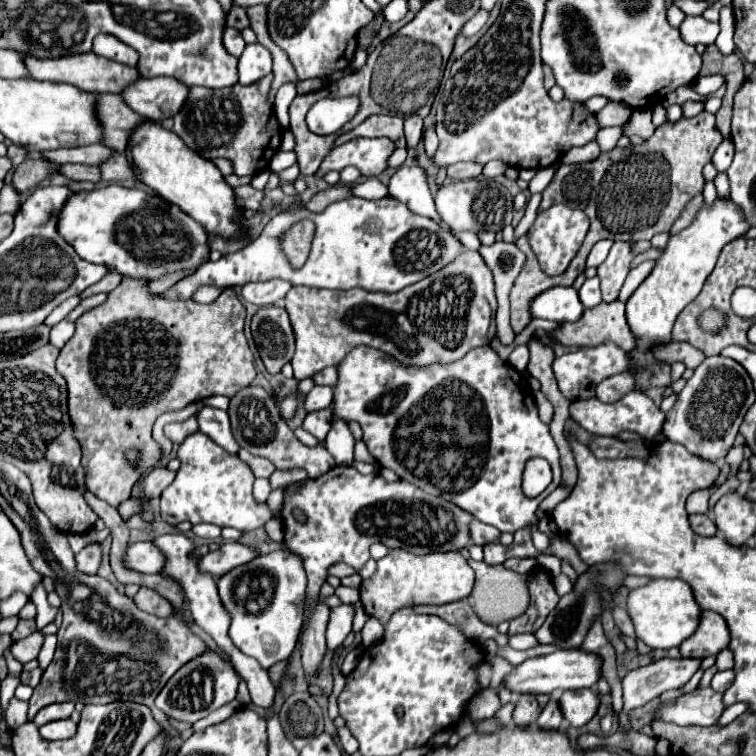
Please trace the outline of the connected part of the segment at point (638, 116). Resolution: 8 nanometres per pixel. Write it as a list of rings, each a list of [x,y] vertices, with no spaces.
[[[633,109],[631,119],[623,127],[625,137],[639,135],[643,139],[649,139],[653,135],[653,131],[655,131],[655,125],[651,123],[651,111],[649,109]]]

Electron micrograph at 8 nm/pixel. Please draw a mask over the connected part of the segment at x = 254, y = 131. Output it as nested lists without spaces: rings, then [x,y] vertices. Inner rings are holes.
[[[265,75],[253,85],[233,85],[227,89],[191,87],[187,103],[175,117],[165,119],[161,125],[183,139],[183,143],[205,159],[227,157],[233,161],[235,175],[257,175],[265,171],[279,151],[283,127],[269,103],[273,75]]]

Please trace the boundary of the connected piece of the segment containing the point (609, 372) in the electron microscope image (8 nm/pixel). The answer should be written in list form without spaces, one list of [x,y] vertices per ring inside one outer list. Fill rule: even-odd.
[[[603,343],[599,347],[585,347],[585,349],[577,349],[573,353],[565,353],[561,357],[557,357],[551,367],[553,367],[553,373],[555,373],[555,379],[559,383],[561,393],[569,401],[577,401],[577,399],[593,397],[595,395],[595,387],[603,379],[613,377],[613,375],[623,373],[623,371],[629,371],[629,361],[625,357],[625,351],[621,351],[617,345],[611,345],[611,343],[605,345]]]

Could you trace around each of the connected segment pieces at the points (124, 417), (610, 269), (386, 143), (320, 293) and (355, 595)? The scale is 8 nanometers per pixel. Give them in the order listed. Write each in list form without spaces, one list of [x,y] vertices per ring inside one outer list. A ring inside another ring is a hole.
[[[123,277],[121,285],[109,293],[105,303],[101,303],[101,305],[93,307],[91,311],[83,313],[75,321],[75,333],[65,343],[65,347],[61,349],[61,353],[57,357],[57,371],[67,379],[67,387],[69,387],[69,415],[71,415],[71,421],[73,421],[73,427],[75,427],[75,437],[79,439],[81,449],[83,449],[83,467],[85,467],[85,473],[87,473],[87,477],[85,477],[87,489],[93,495],[97,495],[99,499],[107,501],[113,507],[121,505],[123,501],[127,501],[127,497],[131,497],[131,491],[133,491],[133,485],[137,483],[137,479],[151,465],[155,465],[161,459],[161,449],[157,447],[157,443],[151,437],[151,427],[153,427],[155,419],[161,413],[185,409],[187,405],[203,401],[203,399],[207,399],[211,395],[233,397],[235,393],[239,393],[239,389],[245,389],[247,385],[253,383],[253,379],[255,379],[255,365],[253,365],[253,355],[251,355],[251,349],[249,349],[245,333],[243,333],[243,323],[245,323],[245,307],[241,305],[241,301],[237,299],[237,293],[233,289],[223,289],[221,295],[213,303],[207,303],[207,305],[205,303],[197,303],[193,299],[189,299],[189,301],[165,301],[165,299],[155,299],[147,291],[145,281],[137,281],[137,279],[131,279],[131,277]],[[127,449],[137,449],[139,451],[139,463],[137,465],[131,465],[125,459]]]
[[[637,241],[637,243],[615,243],[607,255],[607,259],[599,265],[597,275],[601,279],[601,293],[603,301],[615,301],[619,297],[619,291],[627,279],[627,273],[631,271],[633,259],[651,249],[649,241]]]
[[[355,137],[343,145],[339,145],[337,149],[333,149],[323,159],[315,177],[321,179],[331,169],[341,171],[347,165],[357,167],[361,171],[361,175],[365,175],[365,177],[375,177],[387,167],[385,163],[387,163],[387,157],[393,153],[393,149],[395,149],[395,145],[387,137],[377,137],[377,139]]]
[[[463,251],[445,269],[397,293],[293,287],[285,303],[297,347],[291,359],[297,381],[319,373],[323,367],[339,365],[339,361],[359,345],[389,353],[403,365],[431,365],[453,363],[467,351],[491,343],[495,335],[497,303],[493,277],[477,251]],[[413,295],[415,325],[407,313]]]
[[[339,587],[335,589],[335,595],[343,601],[343,603],[357,603],[359,601],[359,589],[351,589],[351,587]]]

